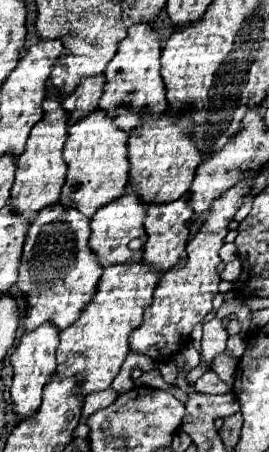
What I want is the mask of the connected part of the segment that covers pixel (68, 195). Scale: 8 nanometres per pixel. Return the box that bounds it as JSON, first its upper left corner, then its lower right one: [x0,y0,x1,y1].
[59,108,131,214]

